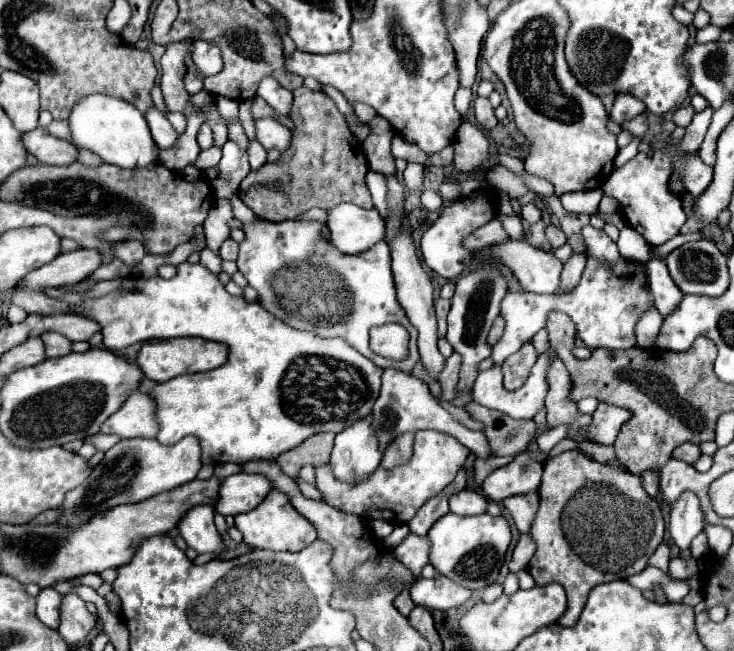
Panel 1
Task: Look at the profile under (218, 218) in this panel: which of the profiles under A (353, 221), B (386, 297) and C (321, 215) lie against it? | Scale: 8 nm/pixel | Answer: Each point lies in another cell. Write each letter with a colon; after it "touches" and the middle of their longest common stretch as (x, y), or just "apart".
A: apart
B: touches (231, 207)
C: apart

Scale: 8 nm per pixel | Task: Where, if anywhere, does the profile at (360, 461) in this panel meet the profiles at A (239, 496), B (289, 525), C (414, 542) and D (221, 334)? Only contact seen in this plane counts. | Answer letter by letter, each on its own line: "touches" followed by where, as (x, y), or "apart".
A: apart
B: apart
C: apart
D: touches (352, 424)

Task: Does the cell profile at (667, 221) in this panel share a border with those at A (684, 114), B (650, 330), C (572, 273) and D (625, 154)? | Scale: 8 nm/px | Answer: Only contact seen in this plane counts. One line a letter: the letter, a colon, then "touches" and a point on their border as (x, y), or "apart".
A: touches (690, 120)
B: apart
C: apart
D: touches (627, 161)

